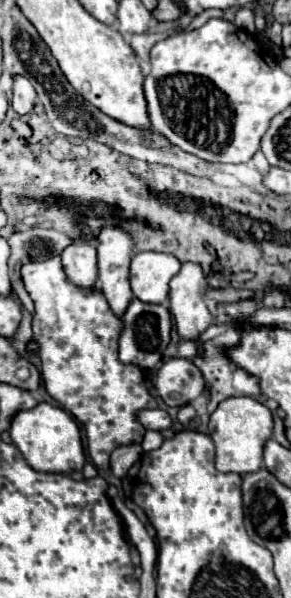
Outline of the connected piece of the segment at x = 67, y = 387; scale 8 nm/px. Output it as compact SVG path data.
M59 256L23 264L21 278L35 302L33 336L41 346L39 356L45 388L85 428L93 464L101 470L109 470L109 454L117 446L143 440L145 428L135 420L135 414L143 408L157 406L145 388L143 370L119 362L119 334L123 322L111 314L101 292L79 290L79 286L67 282Z

